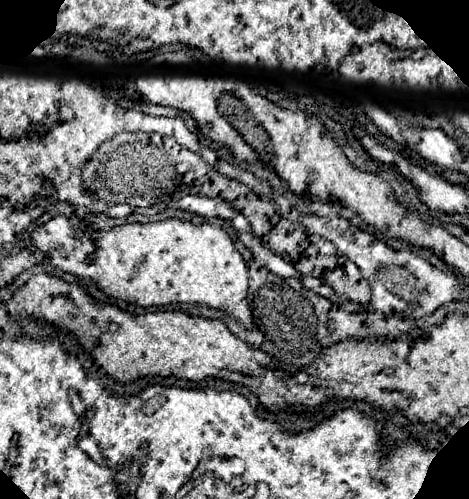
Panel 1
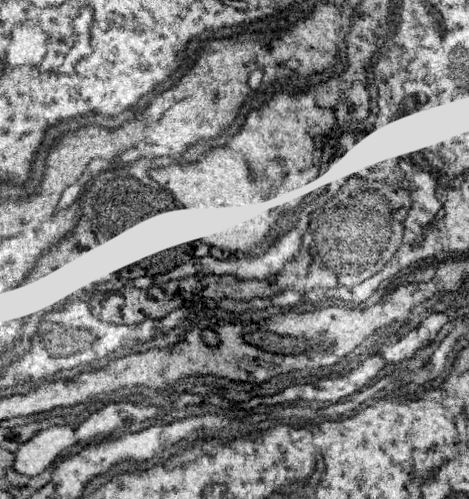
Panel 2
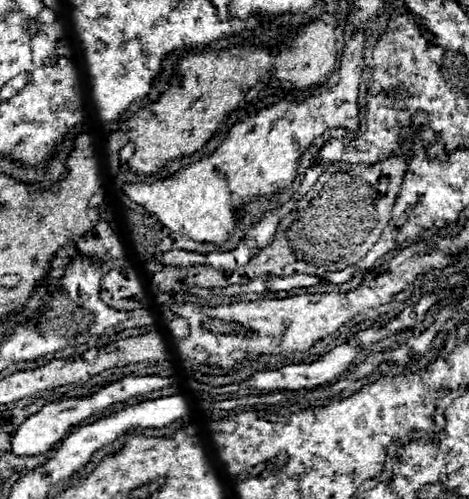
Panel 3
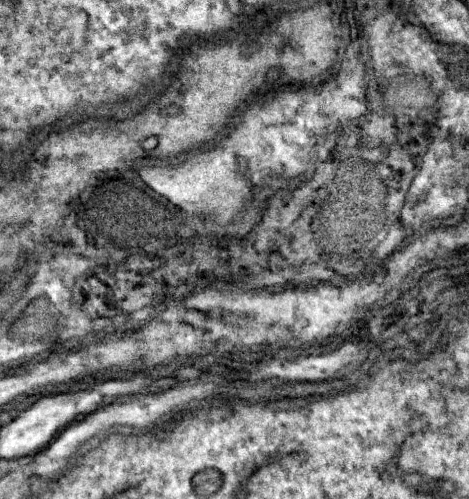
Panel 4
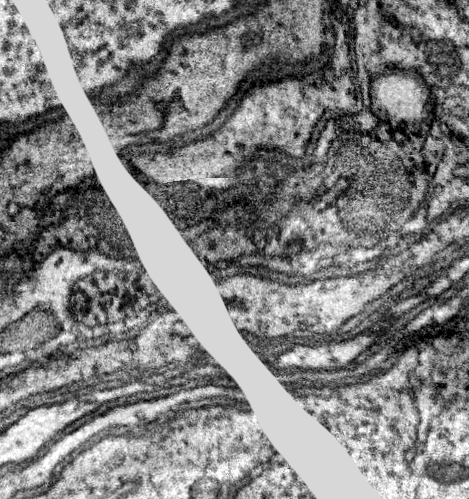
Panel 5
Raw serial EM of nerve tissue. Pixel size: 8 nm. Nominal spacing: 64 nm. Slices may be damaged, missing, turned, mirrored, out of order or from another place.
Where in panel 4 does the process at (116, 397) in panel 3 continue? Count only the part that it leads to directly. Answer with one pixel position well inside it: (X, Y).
(32, 431)

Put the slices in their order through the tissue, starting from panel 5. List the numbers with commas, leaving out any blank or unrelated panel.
5, 4, 3, 2, 1

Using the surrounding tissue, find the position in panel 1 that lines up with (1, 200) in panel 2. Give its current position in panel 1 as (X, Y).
(377, 422)

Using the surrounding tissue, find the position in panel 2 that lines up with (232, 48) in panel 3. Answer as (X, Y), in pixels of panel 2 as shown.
(234, 27)

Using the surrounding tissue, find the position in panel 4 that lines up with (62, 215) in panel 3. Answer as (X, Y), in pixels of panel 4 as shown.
(40, 222)

